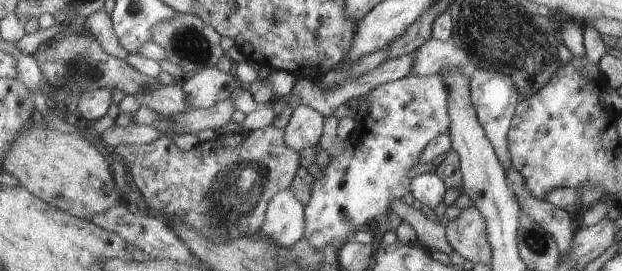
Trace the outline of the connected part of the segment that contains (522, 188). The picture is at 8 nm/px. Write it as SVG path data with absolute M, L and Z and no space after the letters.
M516 167L510 168L507 172L510 188L516 194L523 214L532 216L538 224L542 224L558 242L562 254L572 252L572 242L574 242L575 223L572 223L573 212L565 208L554 206L548 201L534 198L528 188L526 180Z

